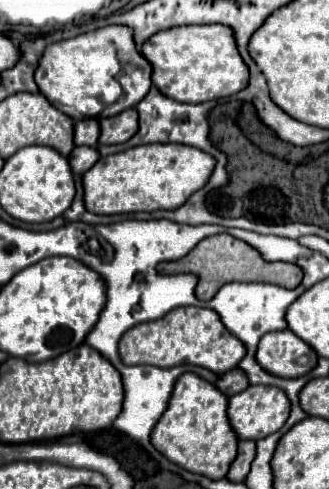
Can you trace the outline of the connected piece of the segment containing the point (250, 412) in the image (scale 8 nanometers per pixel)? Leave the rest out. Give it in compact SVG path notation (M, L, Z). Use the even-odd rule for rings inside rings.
M249 385L245 391L241 391L239 395L233 395L229 399L227 417L229 417L229 423L233 425L233 431L237 433L237 439L259 441L283 427L283 423L289 417L289 399L277 387Z

